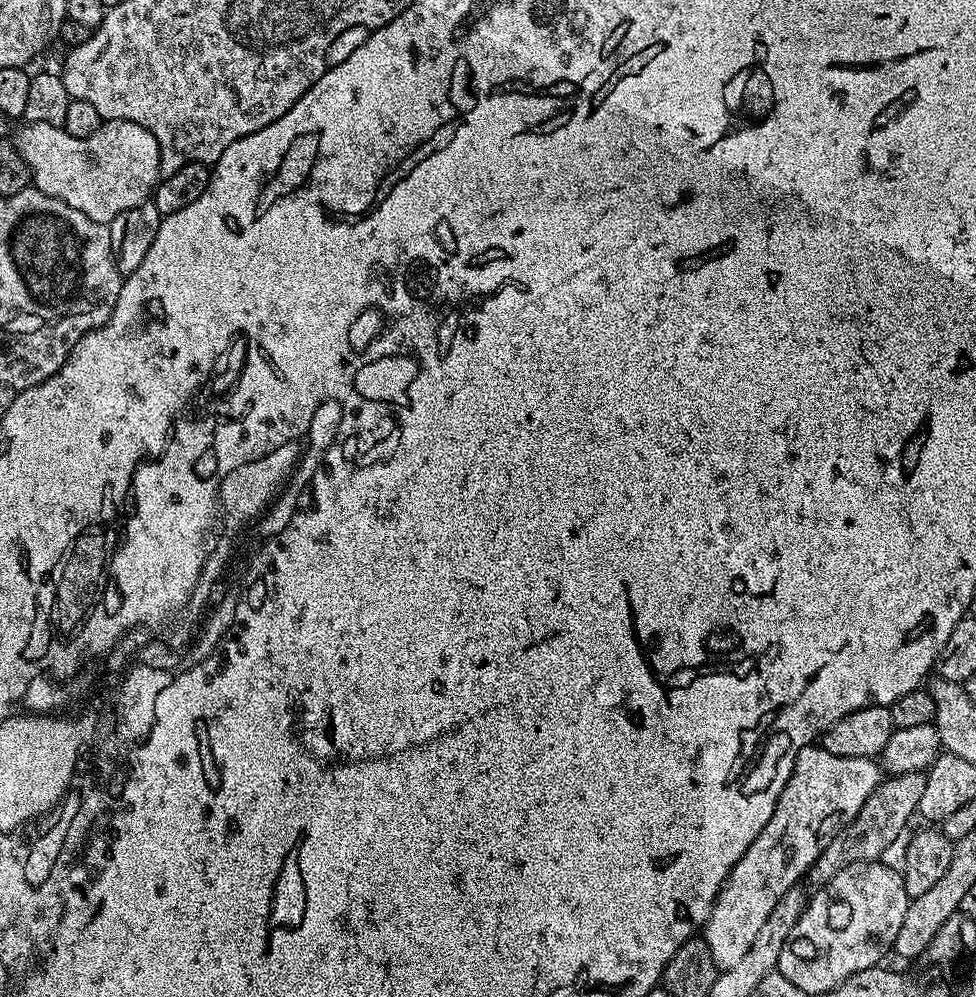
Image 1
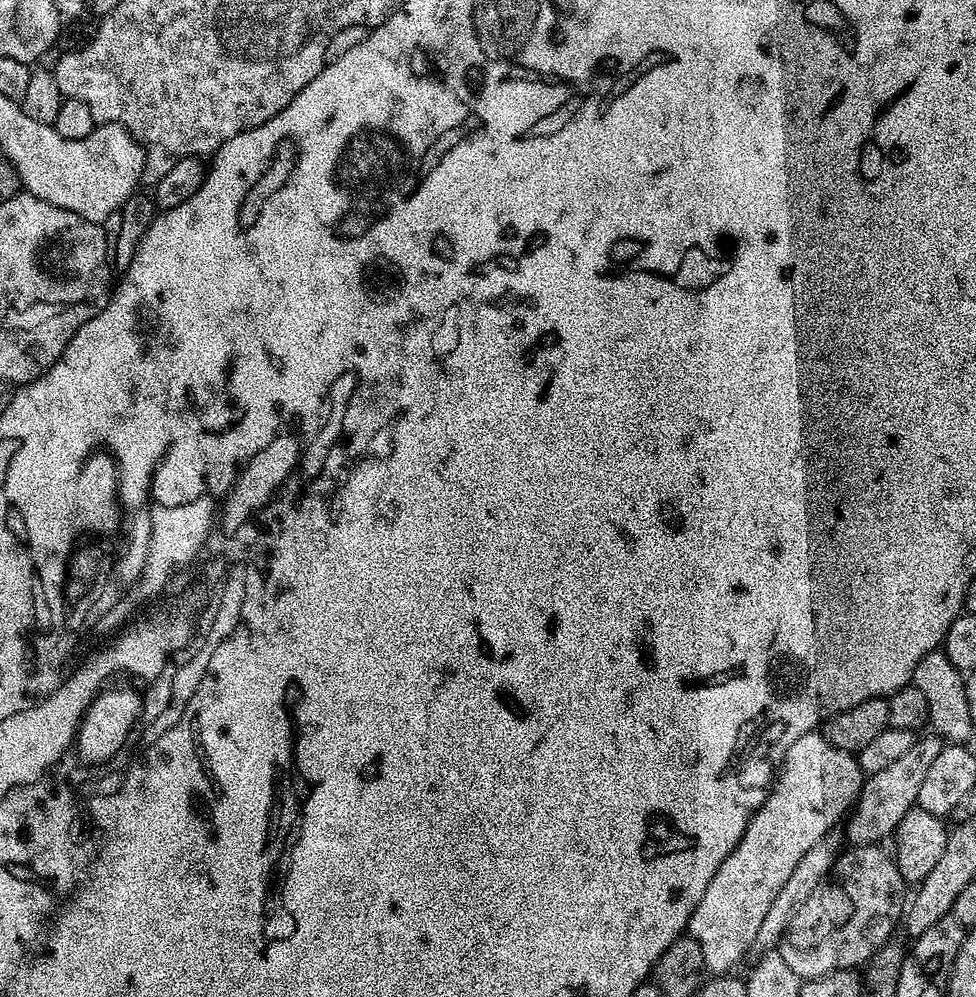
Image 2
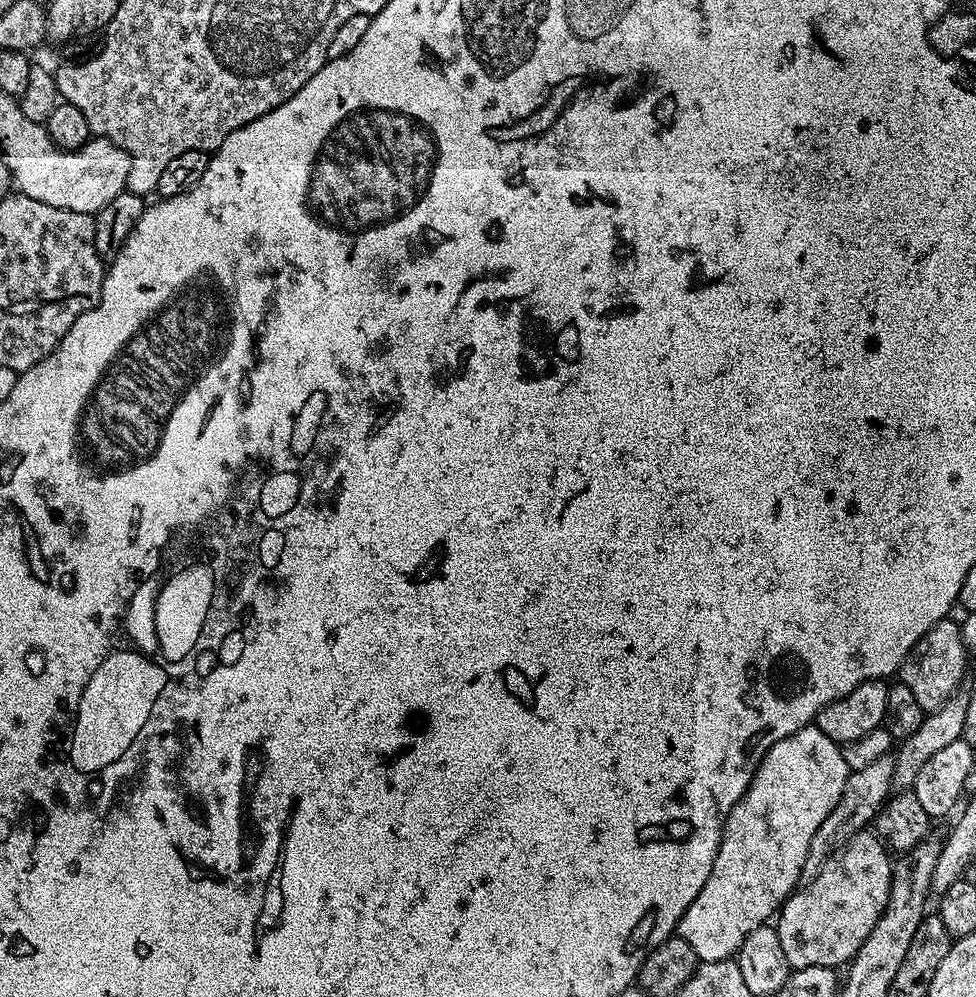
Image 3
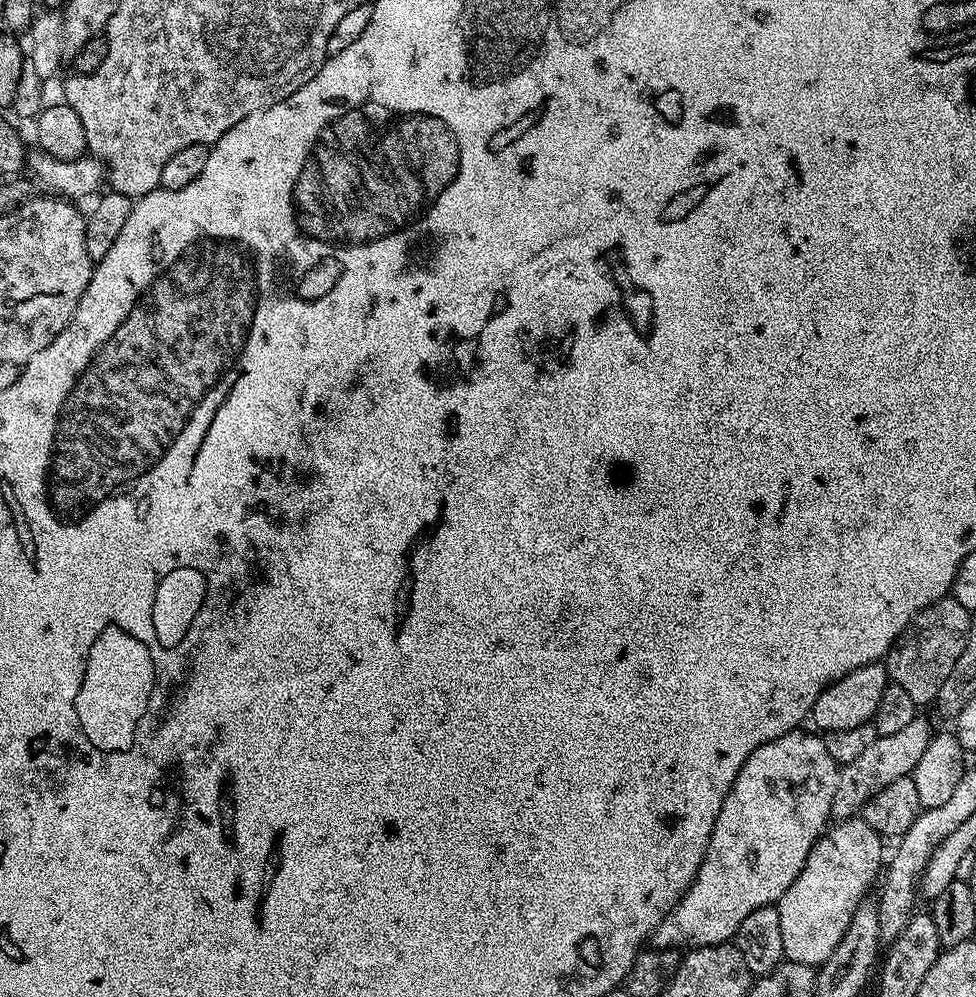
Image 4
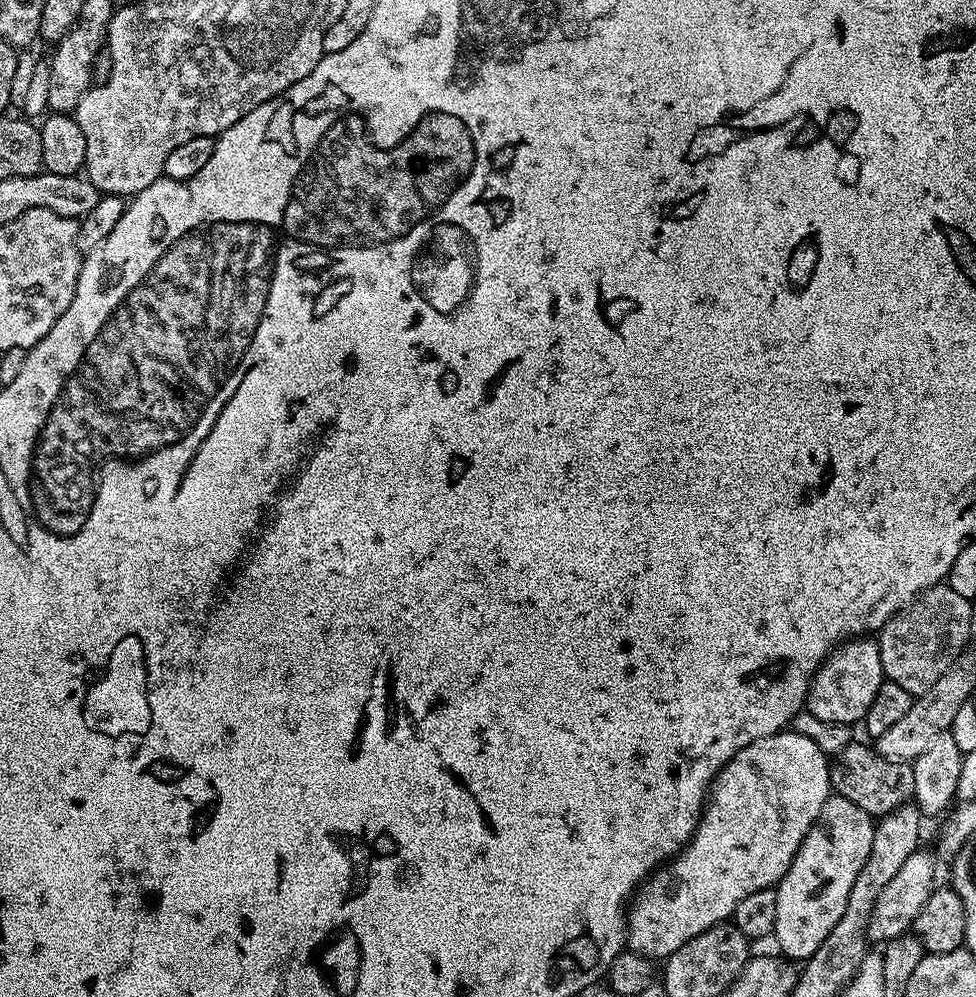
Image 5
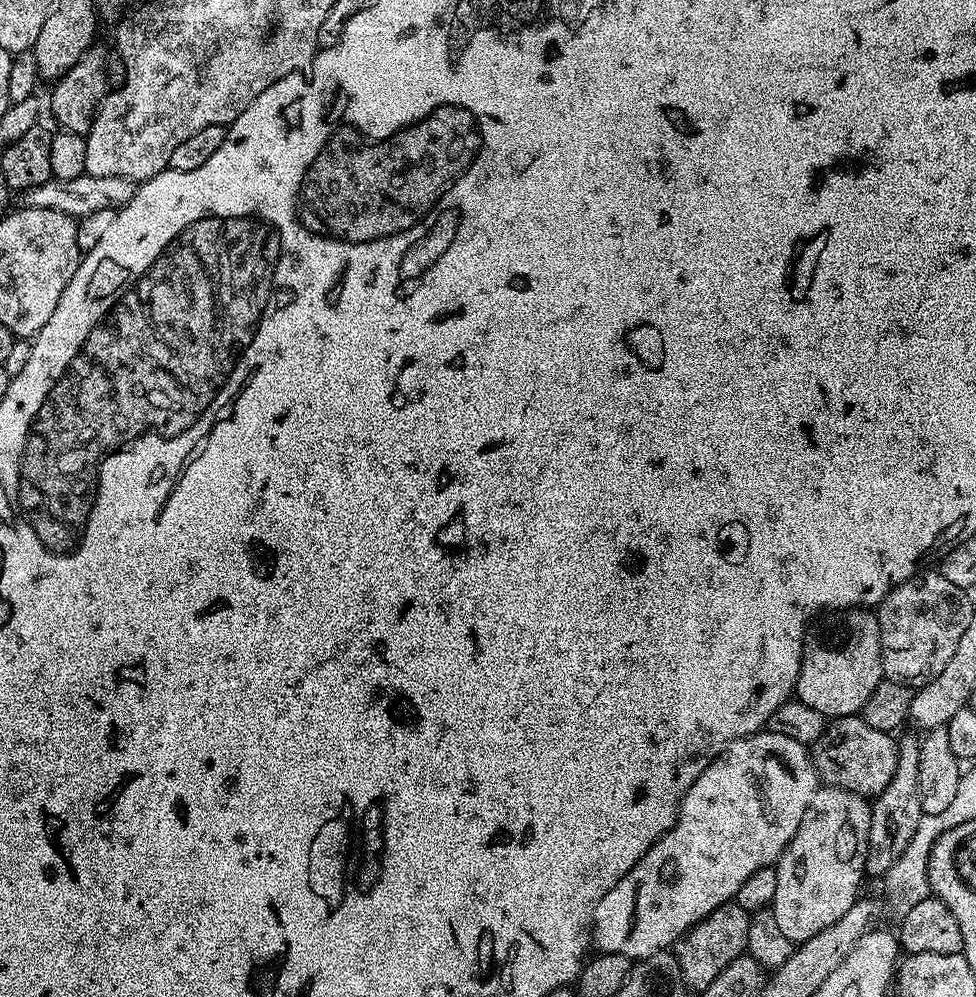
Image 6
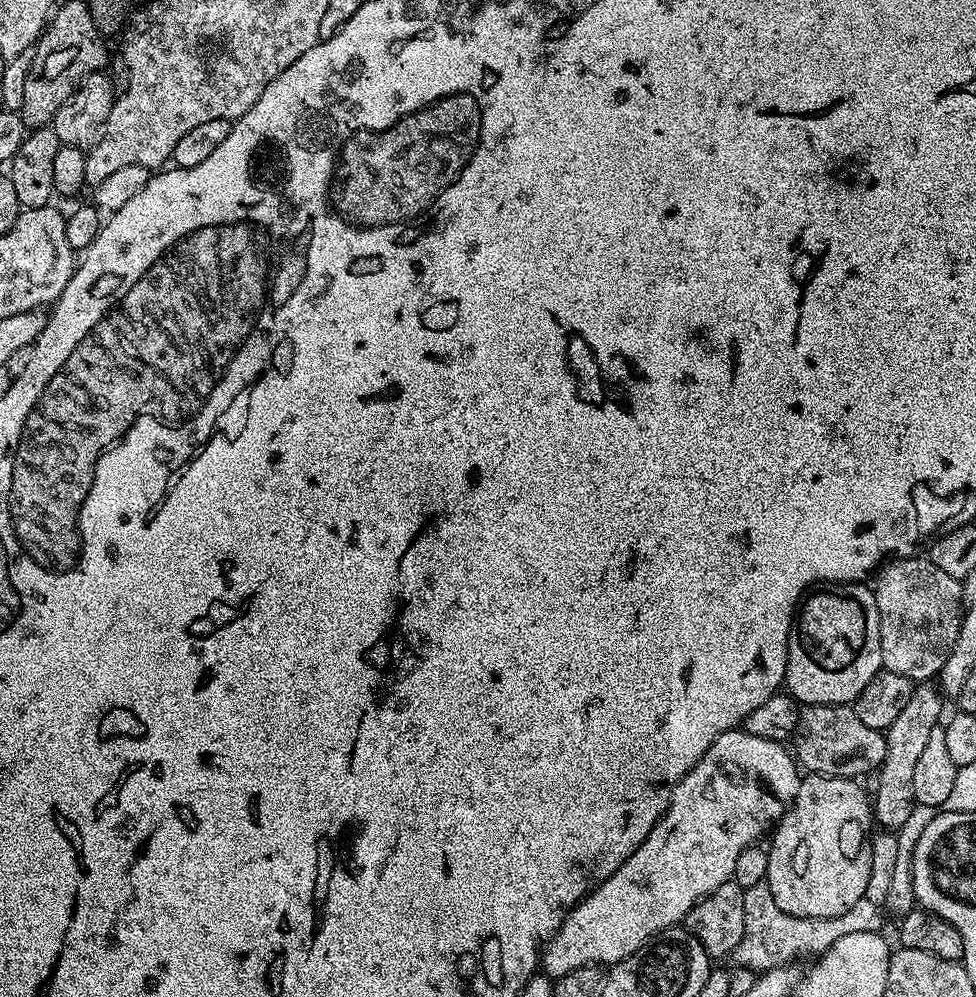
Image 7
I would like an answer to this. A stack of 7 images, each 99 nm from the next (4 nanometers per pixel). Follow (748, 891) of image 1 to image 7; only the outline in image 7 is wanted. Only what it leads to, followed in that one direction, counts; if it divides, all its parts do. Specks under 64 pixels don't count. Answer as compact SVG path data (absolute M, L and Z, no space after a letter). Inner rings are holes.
M743 730L719 736L710 750L706 750L700 761L678 782L672 791L670 806L654 830L650 830L642 846L638 846L638 850L634 850L634 854L630 854L630 858L626 858L626 862L622 862L606 882L599 884L569 910L560 929L543 945L543 971L555 978L587 964L611 966L622 962L653 936L667 928L677 927L701 898L731 880L742 850L757 843L764 831L767 833L780 821L798 794L802 772L793 753L786 749L784 744L754 738L754 734Z

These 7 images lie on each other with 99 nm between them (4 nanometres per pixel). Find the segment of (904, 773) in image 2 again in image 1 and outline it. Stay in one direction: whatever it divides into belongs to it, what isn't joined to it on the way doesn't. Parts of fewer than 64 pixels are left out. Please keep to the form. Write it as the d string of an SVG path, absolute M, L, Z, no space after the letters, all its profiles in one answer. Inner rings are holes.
M923 771L907 772L901 776L889 775L881 779L880 785L862 802L862 810L845 826L843 832L826 846L826 850L808 869L807 883L819 886L830 882L838 870L851 864L860 864L863 860L880 860L883 850L893 842L898 834L909 827L908 819L917 815L922 794L926 790L926 775Z

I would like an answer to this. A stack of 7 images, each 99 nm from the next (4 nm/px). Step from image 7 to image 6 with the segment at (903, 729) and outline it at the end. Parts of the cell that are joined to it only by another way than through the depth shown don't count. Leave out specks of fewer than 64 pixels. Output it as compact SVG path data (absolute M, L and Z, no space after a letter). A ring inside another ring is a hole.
M912 736L899 737L896 749L898 766L894 766L894 778L890 778L890 786L886 786L886 790L882 790L882 794L871 801L870 838L864 863L864 871L869 877L883 878L888 875L890 866L894 866L894 862L902 856L902 850L906 850L910 844L910 838L914 836L914 830L924 815L918 786L920 740Z

